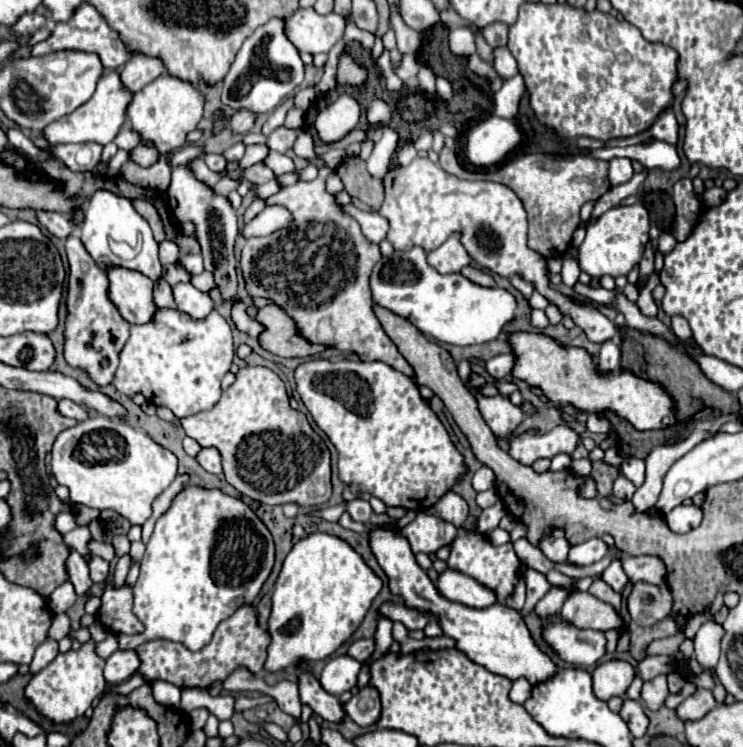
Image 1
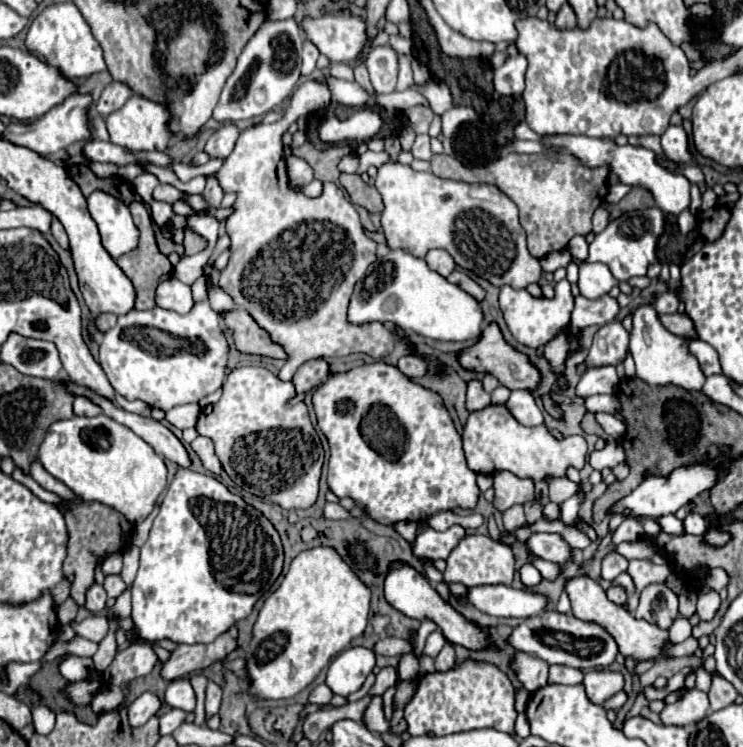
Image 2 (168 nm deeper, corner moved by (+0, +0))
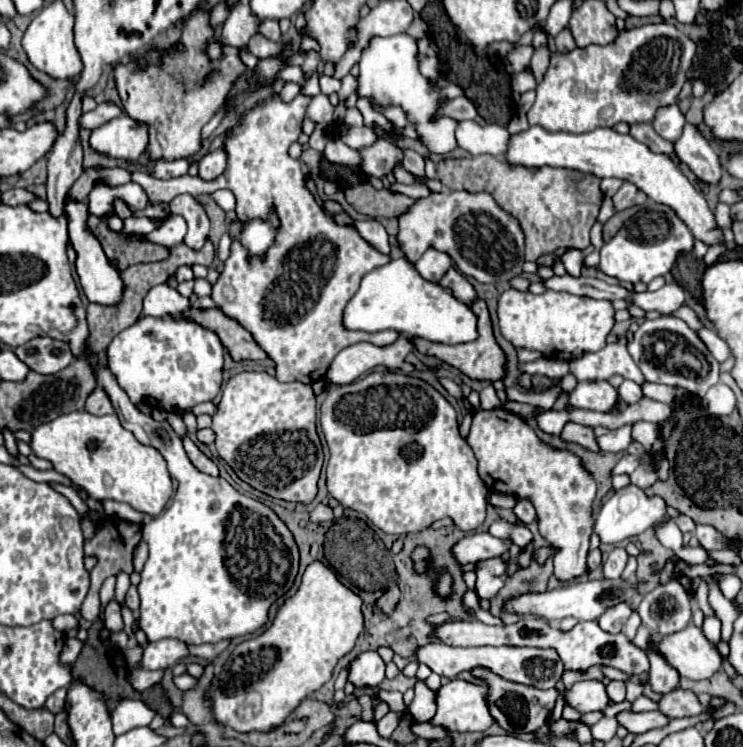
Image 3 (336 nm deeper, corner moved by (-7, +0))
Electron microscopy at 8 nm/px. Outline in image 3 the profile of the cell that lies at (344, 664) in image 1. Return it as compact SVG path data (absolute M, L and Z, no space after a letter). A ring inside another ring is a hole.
M374 650L362 652L350 664L348 680L356 688L360 688L360 686L378 686L384 678L386 678L384 676L384 660Z

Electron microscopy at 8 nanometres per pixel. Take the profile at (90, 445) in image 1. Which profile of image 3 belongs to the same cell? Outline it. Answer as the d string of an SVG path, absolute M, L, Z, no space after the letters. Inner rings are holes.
M86 410L70 412L32 430L30 448L38 458L52 462L54 470L82 486L90 498L126 502L132 508L158 516L172 496L172 480L162 454L144 446L126 430L116 414L94 416Z

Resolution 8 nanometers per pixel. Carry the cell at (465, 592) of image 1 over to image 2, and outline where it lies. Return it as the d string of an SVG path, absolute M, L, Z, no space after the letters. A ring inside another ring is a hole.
M473 586L473 588L467 588L467 600L481 612L491 616L503 616L503 618L535 616L543 610L547 602L547 598L541 594L533 594L529 590L515 590L511 586Z

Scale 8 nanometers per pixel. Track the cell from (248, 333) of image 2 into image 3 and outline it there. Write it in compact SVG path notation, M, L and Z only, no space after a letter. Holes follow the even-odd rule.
M188 308L178 318L192 318L192 322L200 322L200 326L216 332L222 346L228 350L234 362L268 358L264 350L252 340L252 336L242 326L236 320L224 316L218 308L210 308L210 310Z

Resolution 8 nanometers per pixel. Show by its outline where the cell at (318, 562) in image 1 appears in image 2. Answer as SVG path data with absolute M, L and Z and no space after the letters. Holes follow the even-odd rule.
M317 546L297 554L291 562L289 572L285 574L281 586L265 600L259 618L253 626L253 638L247 646L247 676L253 684L247 688L253 698L291 698L301 692L307 684L311 684L317 674L331 662L329 658L343 652L349 642L363 634L369 620L371 606L371 590L365 586L353 568L329 546Z

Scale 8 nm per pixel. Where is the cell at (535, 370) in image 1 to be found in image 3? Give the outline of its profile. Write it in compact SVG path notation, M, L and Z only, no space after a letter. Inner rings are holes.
M476 300L472 306L472 312L476 314L478 318L478 338L472 340L472 342L466 342L466 344L456 344L456 346L448 346L448 344L434 344L434 342L428 342L428 340L422 340L422 338L414 338L412 344L414 348L420 352L420 354L428 354L428 356L434 356L454 368L458 368L462 374L466 374L468 378L476 378L476 380L502 380L504 376L504 364L506 364L506 358L504 358L504 352L500 350L500 346L496 344L494 336L492 336L492 324L490 324L490 316L488 316L488 308L486 308L486 302L484 300Z

